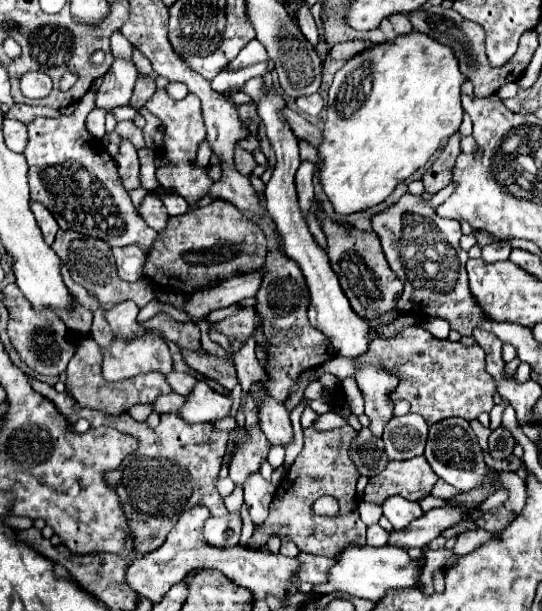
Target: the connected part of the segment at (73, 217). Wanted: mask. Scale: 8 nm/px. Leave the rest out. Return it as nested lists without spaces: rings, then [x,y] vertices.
[[[88,90],[76,104],[72,116],[38,118],[28,124],[28,144],[24,156],[28,160],[30,198],[46,206],[62,230],[70,228],[86,236],[100,238],[110,246],[138,244],[146,250],[158,238],[158,232],[148,228],[138,216],[128,192],[122,186],[118,166],[106,152],[100,140],[92,138],[86,130],[86,116],[94,110],[96,92]]]

